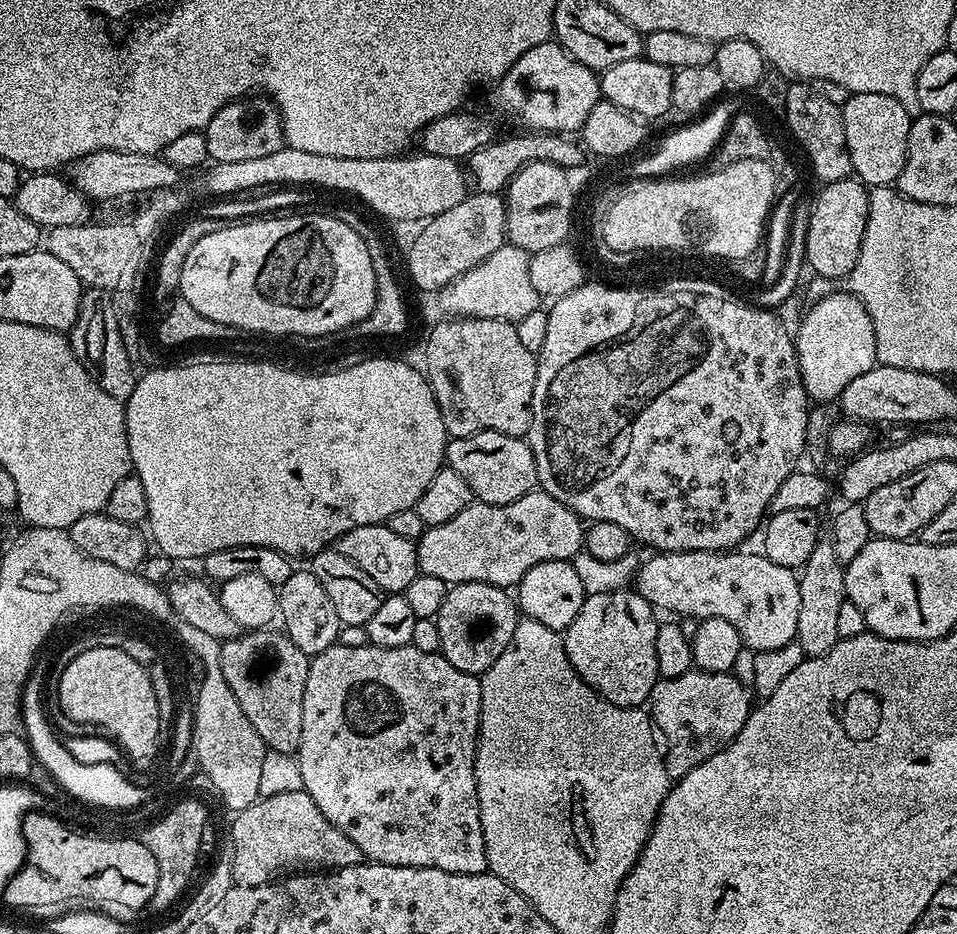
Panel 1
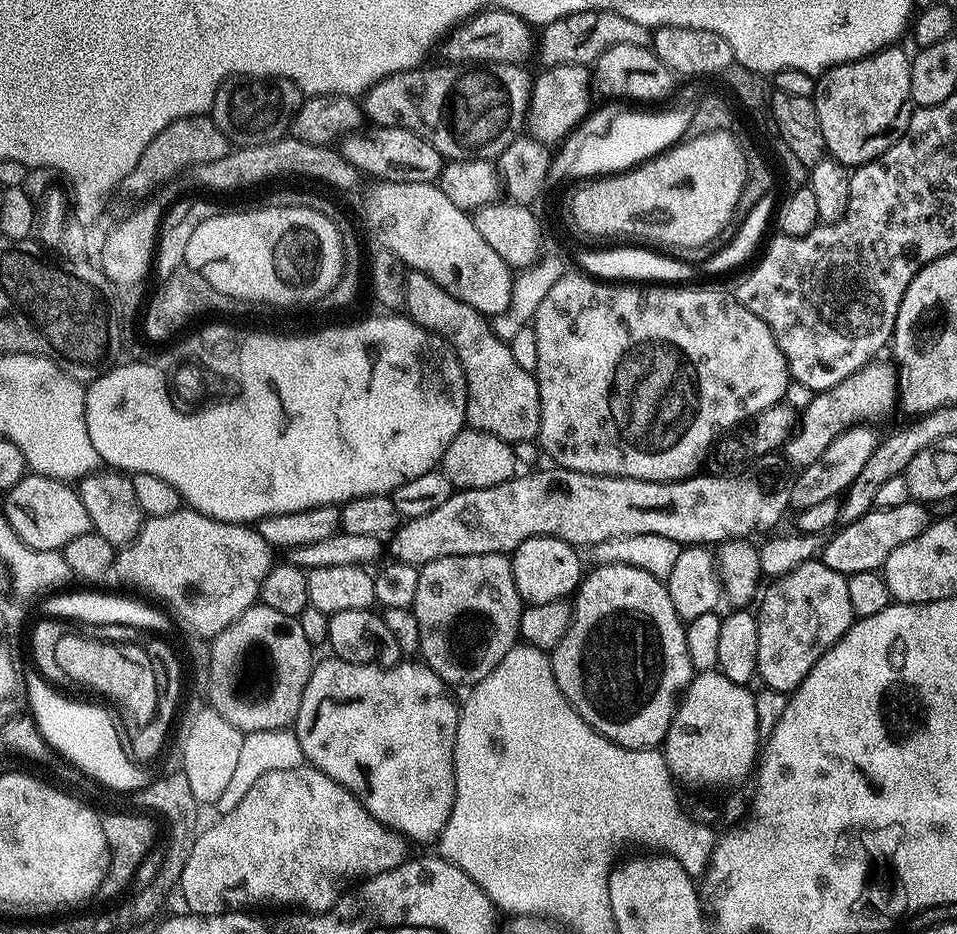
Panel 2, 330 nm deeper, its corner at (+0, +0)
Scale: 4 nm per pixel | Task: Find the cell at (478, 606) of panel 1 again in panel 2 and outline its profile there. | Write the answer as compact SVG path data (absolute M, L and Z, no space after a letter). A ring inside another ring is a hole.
M470 554L469 556L447 556L423 565L418 574L418 590L414 594L412 612L418 618L420 651L423 663L435 670L449 686L477 684L520 640L520 619L525 605L514 586L514 570L507 555Z

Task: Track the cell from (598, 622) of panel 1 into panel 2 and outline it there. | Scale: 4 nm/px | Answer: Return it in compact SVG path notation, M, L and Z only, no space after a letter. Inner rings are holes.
M601 564L591 569L593 572L583 577L580 587L574 593L574 607L572 609L572 622L568 625L566 634L559 640L555 648L551 649L550 659L554 678L558 682L558 690L574 706L577 714L588 725L601 732L607 740L613 740L623 748L654 748L659 749L667 738L668 727L671 726L673 712L676 711L678 697L684 692L693 680L694 669L691 664L690 654L687 653L685 621L674 610L674 602L670 602L668 585L665 581L654 578L654 574L646 574L646 570L638 570L634 566L622 566L621 564Z

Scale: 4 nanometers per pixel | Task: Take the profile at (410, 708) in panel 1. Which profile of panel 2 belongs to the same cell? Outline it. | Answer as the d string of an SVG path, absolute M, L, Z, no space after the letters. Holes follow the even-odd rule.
M408 658L399 664L391 666L355 664L349 660L331 659L324 660L321 664L319 661L313 667L310 678L306 682L306 690L302 694L302 706L298 706L298 714L294 721L294 731L304 752L305 761L311 767L318 769L322 774L334 778L334 782L338 782L346 790L350 790L350 794L354 794L354 798L358 798L358 802L362 802L362 806L371 816L378 818L378 822L382 822L388 828L393 828L393 830L400 833L405 840L413 845L428 844L431 840L432 843L439 841L441 834L444 832L446 822L452 813L454 798L456 797L454 746L456 745L456 735L458 734L461 705L458 703L458 700L456 704L455 698L448 693L451 692L449 685L444 683L444 679L435 670L423 662L415 664L412 661L415 659Z

